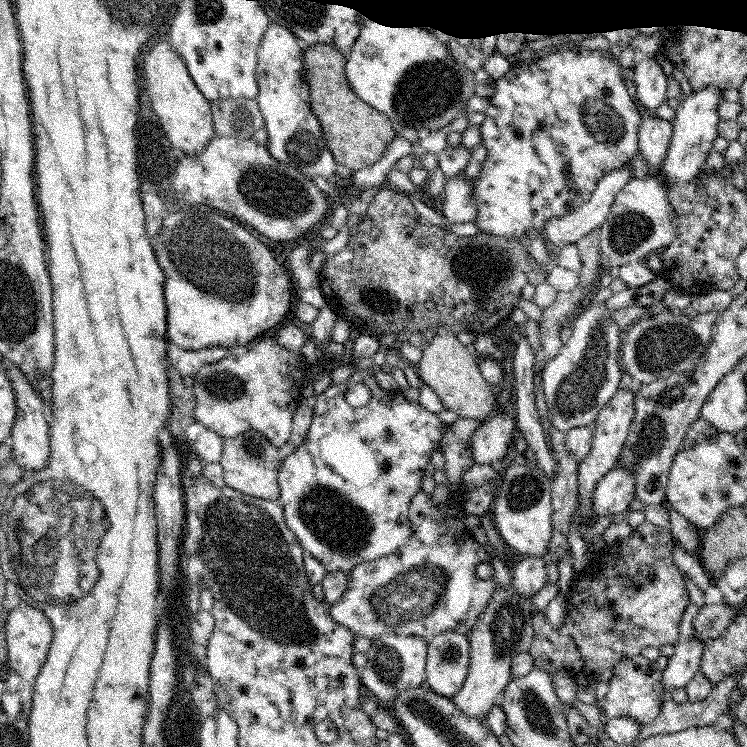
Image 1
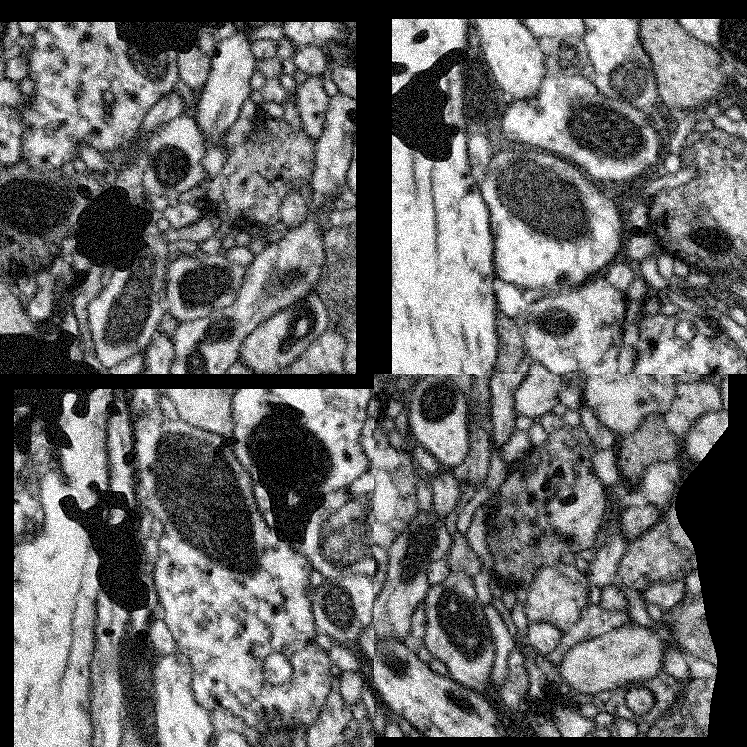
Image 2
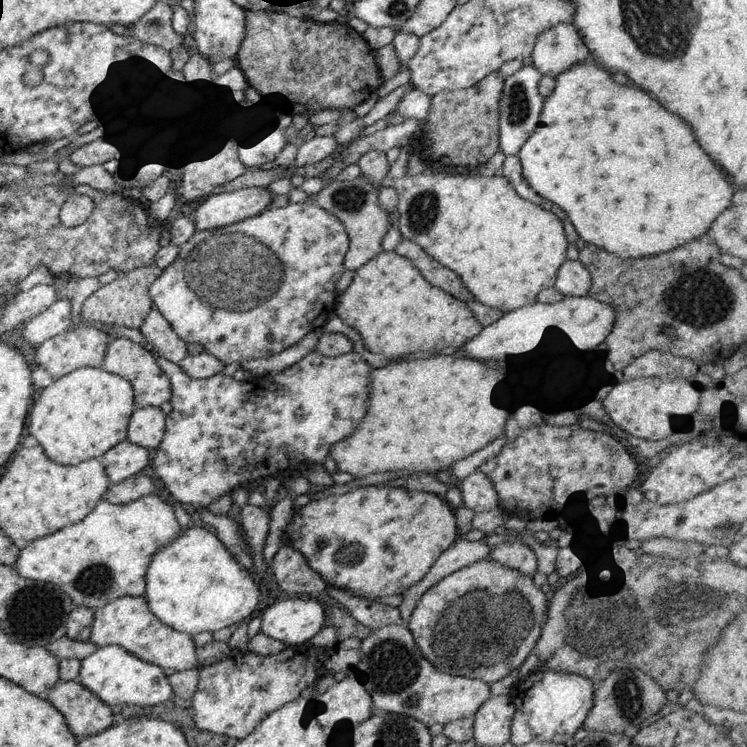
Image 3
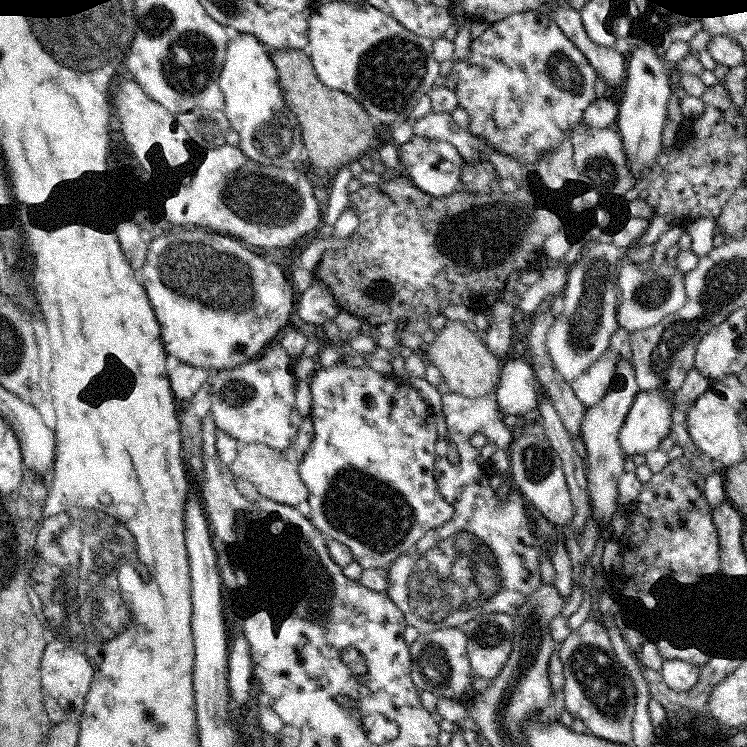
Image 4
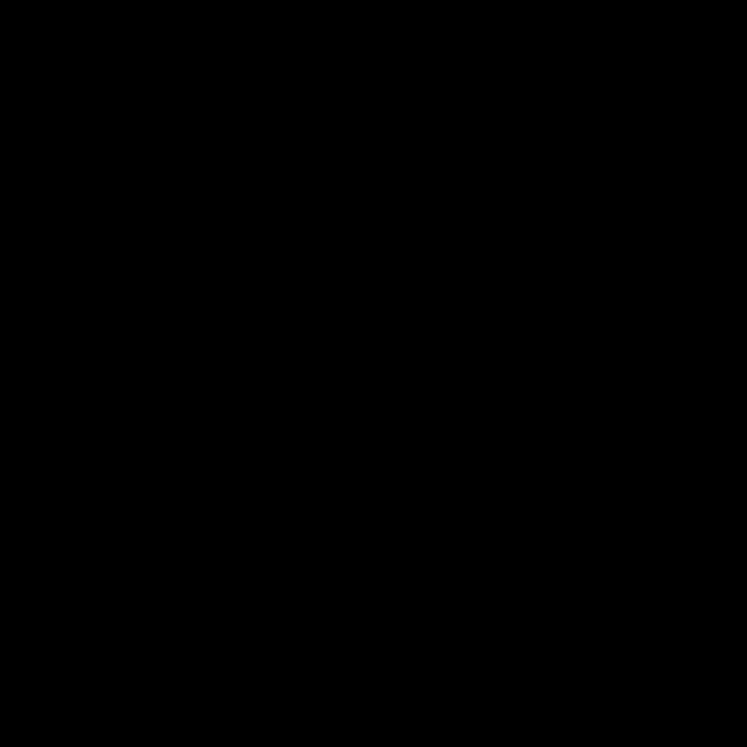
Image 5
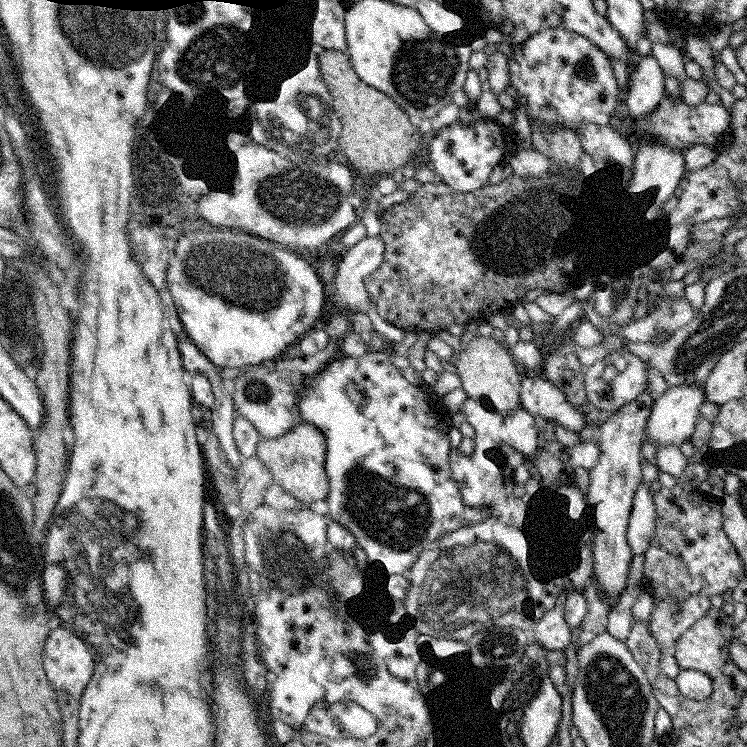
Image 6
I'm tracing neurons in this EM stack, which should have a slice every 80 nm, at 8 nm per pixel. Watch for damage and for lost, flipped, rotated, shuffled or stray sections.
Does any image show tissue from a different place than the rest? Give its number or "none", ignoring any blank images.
3

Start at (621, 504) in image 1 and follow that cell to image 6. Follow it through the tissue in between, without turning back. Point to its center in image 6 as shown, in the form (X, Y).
(674, 417)

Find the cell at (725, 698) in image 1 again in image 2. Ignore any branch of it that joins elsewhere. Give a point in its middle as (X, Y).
(594, 622)

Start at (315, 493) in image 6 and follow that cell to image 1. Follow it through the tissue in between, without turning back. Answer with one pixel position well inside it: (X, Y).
(251, 464)

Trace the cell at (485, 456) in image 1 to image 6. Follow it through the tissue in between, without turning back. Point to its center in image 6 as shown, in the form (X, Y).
(539, 397)

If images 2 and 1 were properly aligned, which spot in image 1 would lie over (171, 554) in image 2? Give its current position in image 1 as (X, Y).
(224, 621)

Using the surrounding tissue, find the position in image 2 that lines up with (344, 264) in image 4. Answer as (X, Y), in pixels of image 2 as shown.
(686, 210)

